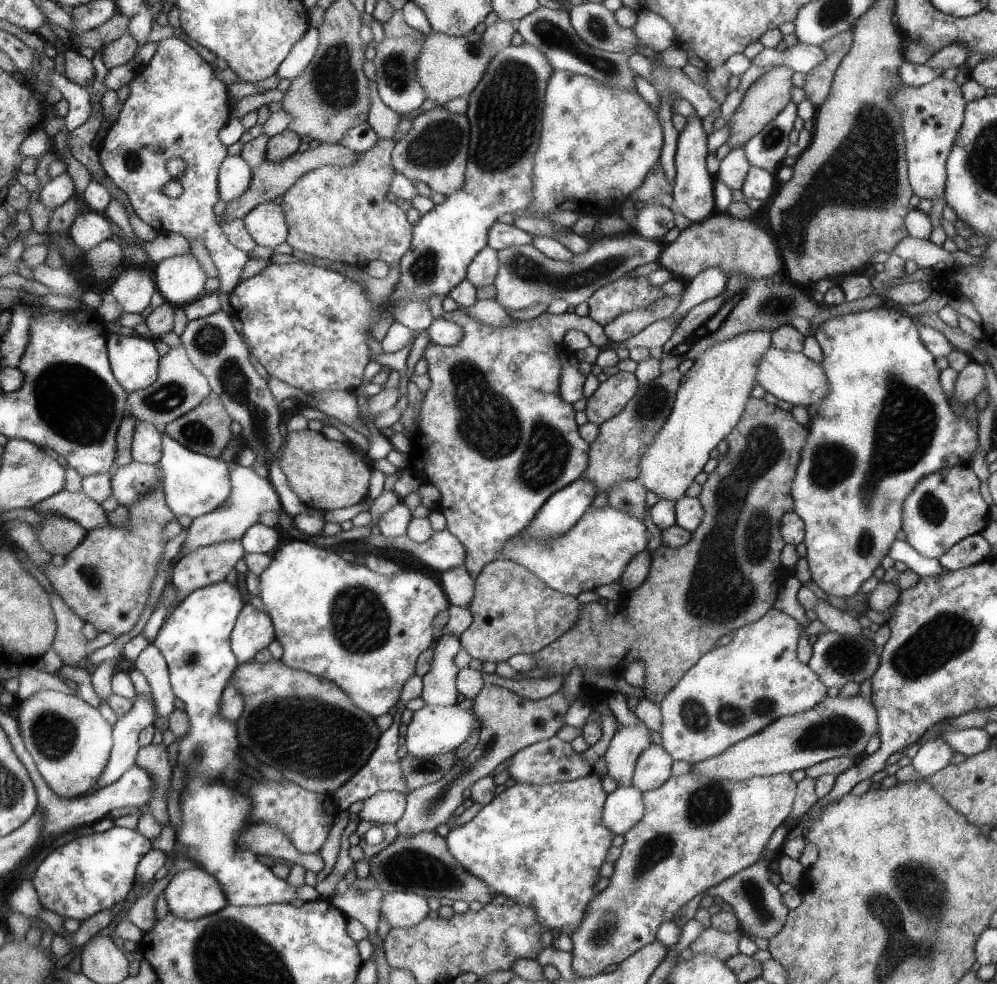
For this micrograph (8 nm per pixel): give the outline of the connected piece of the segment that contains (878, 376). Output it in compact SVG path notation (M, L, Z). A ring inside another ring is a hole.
M876 307L860 313L848 313L825 320L818 326L813 334L818 341L824 358L822 366L829 380L829 394L822 401L816 402L818 416L812 417L807 428L809 436L806 448L802 452L802 460L797 468L797 474L792 482L791 492L796 506L794 511L805 522L805 537L803 542L807 548L807 561L811 571L811 580L826 592L830 597L841 596L847 599L858 593L858 589L865 580L872 576L872 572L878 568L880 560L887 555L890 544L896 538L896 532L901 529L904 518L904 502L919 483L919 480L930 473L951 467L969 464L972 452L978 446L976 428L972 422L976 422L979 415L975 402L960 406L966 416L956 416L955 404L950 402L950 396L942 392L940 382L941 370L936 367L935 356L925 347L921 335L917 329L917 321L906 312L898 312L892 308Z

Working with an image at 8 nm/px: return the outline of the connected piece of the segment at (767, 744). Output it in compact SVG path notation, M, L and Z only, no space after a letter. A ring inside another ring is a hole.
M861 692L850 698L840 694L833 697L826 696L807 711L781 716L760 732L742 739L740 743L733 744L720 754L693 763L691 772L710 779L741 781L778 773L793 773L794 770L806 770L808 767L834 757L852 757L858 760L864 754L868 740L879 731L877 708L872 698L864 697Z

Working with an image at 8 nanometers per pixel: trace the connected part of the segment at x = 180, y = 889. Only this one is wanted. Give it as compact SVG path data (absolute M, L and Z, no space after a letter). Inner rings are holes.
M191 865L176 873L163 892L169 912L187 921L213 915L229 904L216 877Z

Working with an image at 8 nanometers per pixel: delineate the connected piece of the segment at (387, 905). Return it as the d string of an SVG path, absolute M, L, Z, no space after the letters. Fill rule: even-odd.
M389 892L383 895L380 916L391 928L407 929L429 916L430 906L425 898L407 892Z

